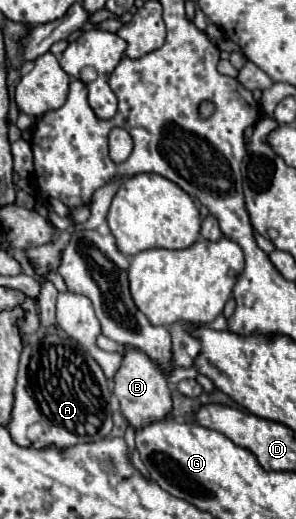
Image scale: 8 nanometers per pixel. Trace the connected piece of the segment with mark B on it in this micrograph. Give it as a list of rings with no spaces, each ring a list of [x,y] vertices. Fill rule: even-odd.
[[[131,347],[123,353],[121,367],[113,377],[113,395],[119,399],[123,415],[135,429],[141,429],[151,421],[165,419],[165,415],[171,411],[171,393],[167,387],[167,379],[157,369],[157,365],[137,347]]]

